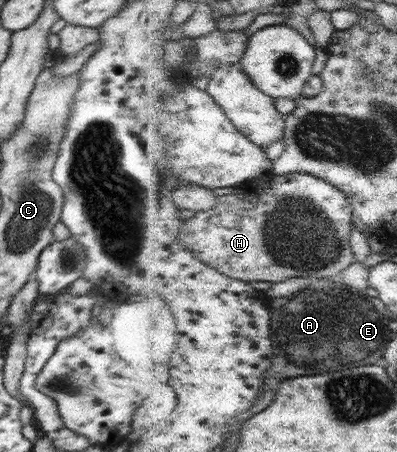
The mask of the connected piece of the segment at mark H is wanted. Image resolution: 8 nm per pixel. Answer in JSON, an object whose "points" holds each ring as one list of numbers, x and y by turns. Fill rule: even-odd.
{"points":[[272,170,237,189,234,194,220,196,215,208,189,215,181,232,181,239,189,249,227,276,272,283,316,275,338,279,355,262,352,247,355,207,340,187,314,174,299,172,281,176]]}

